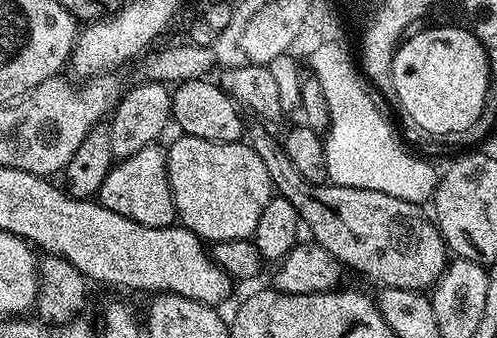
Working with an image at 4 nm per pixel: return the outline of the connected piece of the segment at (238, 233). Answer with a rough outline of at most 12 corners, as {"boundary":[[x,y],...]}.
{"boundary":[[245,142],[167,148],[180,227],[250,239],[275,192]]}

